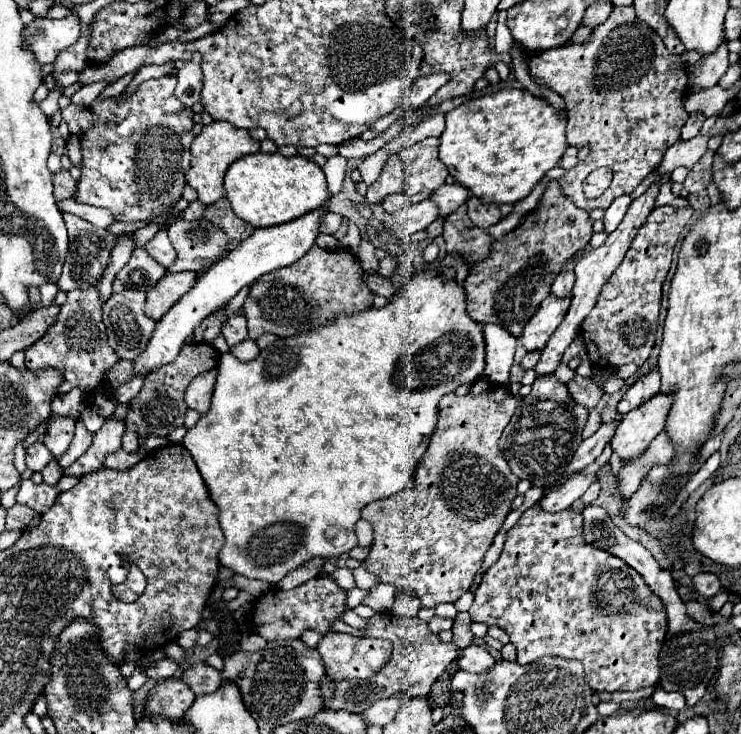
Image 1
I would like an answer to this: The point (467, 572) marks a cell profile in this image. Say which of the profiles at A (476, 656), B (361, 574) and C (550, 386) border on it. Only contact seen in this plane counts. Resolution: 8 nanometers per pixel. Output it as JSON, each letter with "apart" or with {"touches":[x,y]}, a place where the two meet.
{"A":"apart","B":{"touches":[371,571]},"C":{"touches":[500,449]}}

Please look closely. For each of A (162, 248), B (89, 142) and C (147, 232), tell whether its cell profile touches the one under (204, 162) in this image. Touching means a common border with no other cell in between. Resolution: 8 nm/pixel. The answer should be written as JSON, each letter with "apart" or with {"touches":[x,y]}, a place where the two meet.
{"A":"apart","B":{"touches":[190,160]},"C":"apart"}

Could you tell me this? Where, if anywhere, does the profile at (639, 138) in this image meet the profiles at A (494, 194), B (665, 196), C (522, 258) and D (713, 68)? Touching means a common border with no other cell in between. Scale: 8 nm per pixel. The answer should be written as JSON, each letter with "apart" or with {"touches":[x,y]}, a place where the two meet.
{"A":{"touches":[565,130]},"B":"apart","C":{"touches":[569,197]},"D":{"touches":[688,79]}}

